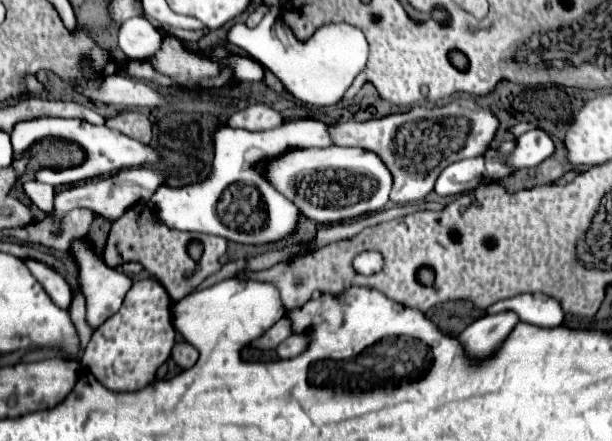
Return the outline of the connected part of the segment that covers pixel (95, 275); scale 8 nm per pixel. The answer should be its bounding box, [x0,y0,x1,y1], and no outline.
[71,240,131,328]

